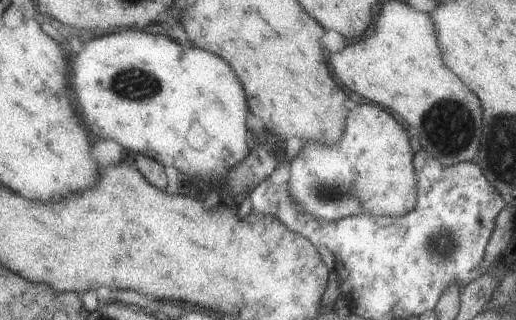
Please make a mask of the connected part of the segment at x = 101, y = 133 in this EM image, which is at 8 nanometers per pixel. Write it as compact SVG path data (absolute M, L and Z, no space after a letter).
M128 28L127 30L104 31L94 36L88 34L88 42L84 42L80 52L70 56L68 62L70 62L68 76L70 76L70 86L72 86L69 92L74 93L73 97L76 98L76 104L78 104L78 116L84 122L84 127L88 128L88 132L92 132L98 139L116 141L123 147L126 155L130 153L142 154L155 159L162 166L174 167L181 175L181 178L202 177L203 179L223 177L223 173L226 170L240 163L248 155L247 128L245 123L249 110L244 96L245 93L240 88L240 84L236 82L232 70L228 68L228 64L222 58L216 58L214 54L208 54L208 52L198 50L194 46L192 48L182 48L174 40L170 40L166 36L156 36L155 33L142 32L142 29Z

